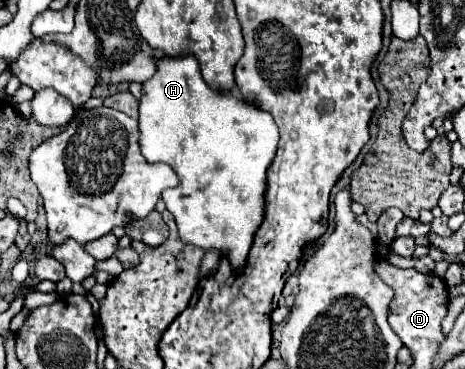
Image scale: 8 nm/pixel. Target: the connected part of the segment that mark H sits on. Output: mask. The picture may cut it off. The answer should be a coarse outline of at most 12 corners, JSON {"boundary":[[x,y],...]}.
{"boundary":[[162,57],[140,147],[180,185],[180,239],[240,273],[264,221],[274,119]]}

